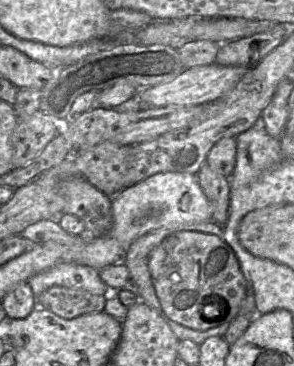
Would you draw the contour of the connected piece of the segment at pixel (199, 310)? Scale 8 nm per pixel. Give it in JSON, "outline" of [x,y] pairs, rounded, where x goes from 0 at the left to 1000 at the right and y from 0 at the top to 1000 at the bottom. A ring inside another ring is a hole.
{"outline":[[[602,631],[517,683],[503,730],[534,814],[578,874],[663,904],[701,904],[779,885],[813,858],[840,768],[789,678],[745,648]]]}

